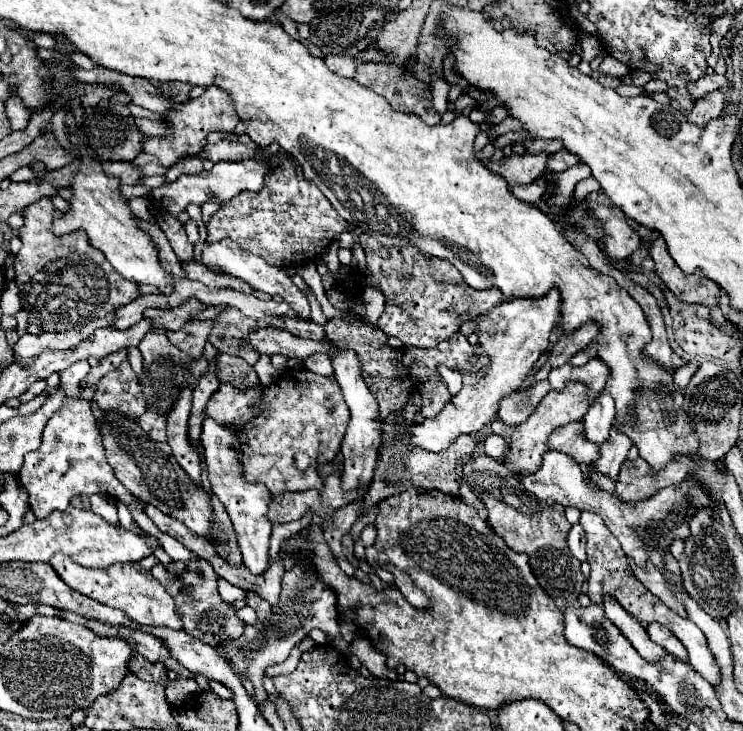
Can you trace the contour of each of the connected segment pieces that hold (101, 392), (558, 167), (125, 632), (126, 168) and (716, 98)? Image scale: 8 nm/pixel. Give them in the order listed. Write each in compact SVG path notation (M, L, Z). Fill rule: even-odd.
M130 361L120 363L114 371L98 381L94 401L102 411L118 411L130 419L138 419L148 409L148 401L140 389Z
M562 149L562 151L554 153L554 155L550 155L548 169L550 171L564 171L566 167L572 167L572 165L578 165L578 163L580 163L580 157L578 155Z
M116 627L118 629L118 637L132 641L134 649L146 657L150 663L164 663L166 659L172 659L170 649L164 645L162 639L158 639L156 635L144 633L140 629L132 629L132 627Z
M106 161L106 163L102 163L102 169L106 171L106 175L112 175L120 183L126 183L126 185L136 185L138 179L142 177L142 173L138 169L134 169L132 163L128 163L128 161Z
M720 91L708 93L708 95L704 95L702 99L696 101L694 109L688 113L688 121L698 125L698 127L704 127L712 120L712 117L718 117L723 109L724 95Z

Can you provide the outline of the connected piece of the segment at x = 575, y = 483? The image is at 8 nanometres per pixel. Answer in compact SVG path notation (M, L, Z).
M546 451L540 469L534 475L518 475L518 479L522 481L522 485L528 491L534 491L534 495L538 495L540 499L546 499L548 503L560 503L564 507L570 505L580 511L594 511L596 515L600 515L604 519L604 523L608 525L608 529L612 531L612 535L620 541L624 553L628 557L632 557L638 565L646 565L646 561L648 561L646 551L642 551L642 541L650 539L650 543L654 543L654 547L664 551L666 547L670 547L674 537L686 539L690 535L688 521L690 521L690 515L694 515L694 511L684 511L684 495L692 507L702 507L702 505L710 503L710 495L704 489L704 485L698 479L688 475L682 483L664 487L656 495L652 495L650 499L646 499L642 503L636 503L634 507L626 505L620 499L616 499L614 495L610 495L608 491L598 489L592 481L588 481L584 477L582 467L574 459L570 459L568 455L558 453L558 451Z

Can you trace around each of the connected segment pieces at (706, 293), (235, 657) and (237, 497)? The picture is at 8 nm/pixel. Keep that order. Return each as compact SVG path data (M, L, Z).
M658 237L652 243L650 257L656 263L654 271L658 273L658 277L668 285L668 289L678 299L682 299L686 303L696 303L696 305L708 307L710 321L718 327L724 325L726 319L718 307L718 299L720 299L720 285L718 283L714 283L706 275L702 275L702 271L694 271L692 275L686 275L684 271L680 271L678 265L674 263L674 259L670 259L666 241L662 237Z
M296 565L294 569L286 571L282 577L282 607L272 607L274 615L270 617L270 623L256 623L254 627L246 625L244 635L234 641L234 643L226 643L220 647L220 651L226 653L226 659L232 663L234 671L238 673L246 673L254 685L254 699L262 701L266 699L266 691L262 685L262 675L264 669L276 663L282 663L286 659L286 655L290 653L290 649L300 643L310 629L320 629L324 631L332 641L334 647L344 653L350 655L352 653L352 645L346 643L340 635L340 627L336 621L336 595L324 585L320 583L320 579L314 575L314 571L306 565Z
M206 417L204 425L202 425L202 435L200 435L200 447L206 459L206 471L208 471L208 481L212 487L212 493L222 501L222 505L226 507L232 523L234 523L234 531L238 537L238 545L244 557L244 565L252 571L252 573L262 573L268 569L268 549L270 549L270 531L272 531L272 523L268 519L268 503L270 503L270 491L264 485L250 485L246 481L244 467L242 467L242 441L240 435L244 431L236 425L218 425L214 423L214 419Z

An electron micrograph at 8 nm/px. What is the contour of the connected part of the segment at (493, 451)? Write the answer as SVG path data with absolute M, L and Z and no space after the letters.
M490 435L490 437L486 437L484 451L486 451L486 455L490 455L494 459L504 461L508 457L508 443L500 435Z

